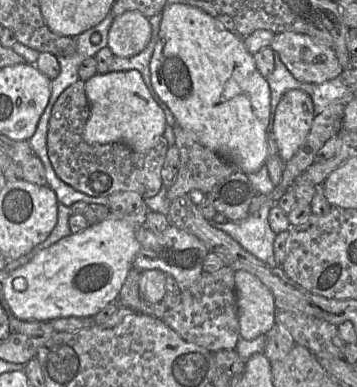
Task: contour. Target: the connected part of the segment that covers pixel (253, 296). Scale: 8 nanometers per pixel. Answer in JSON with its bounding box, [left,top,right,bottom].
[234,270,276,340]

